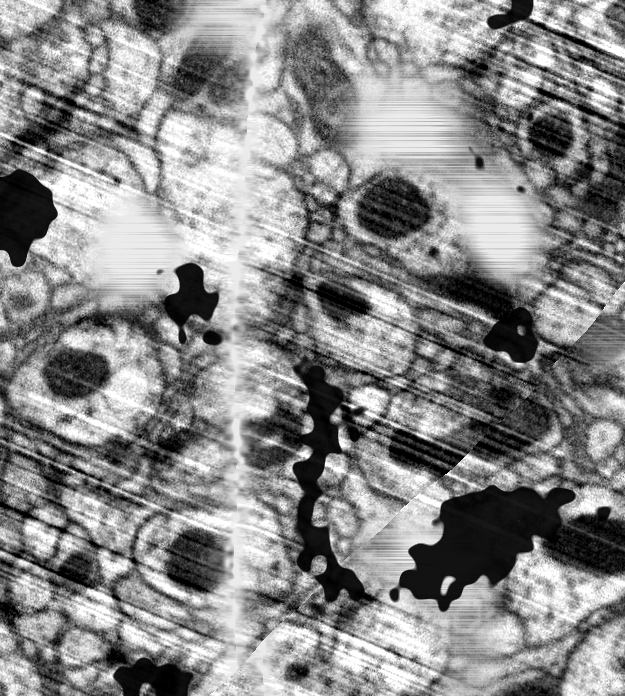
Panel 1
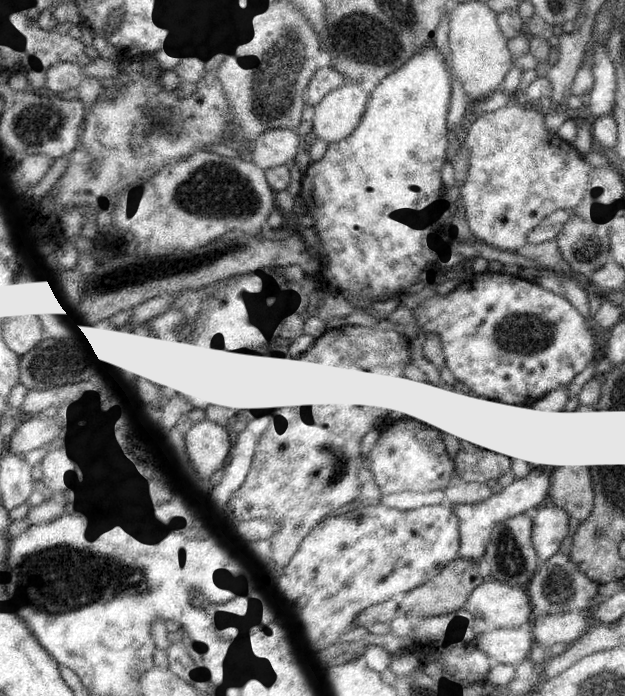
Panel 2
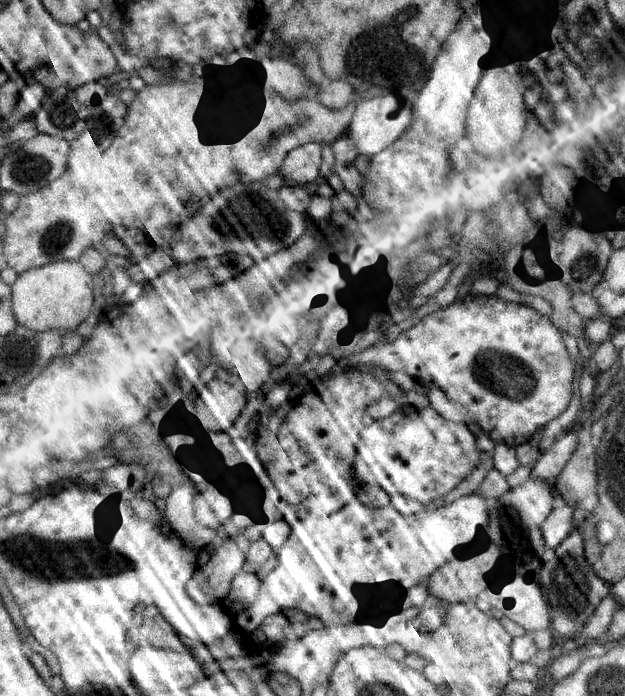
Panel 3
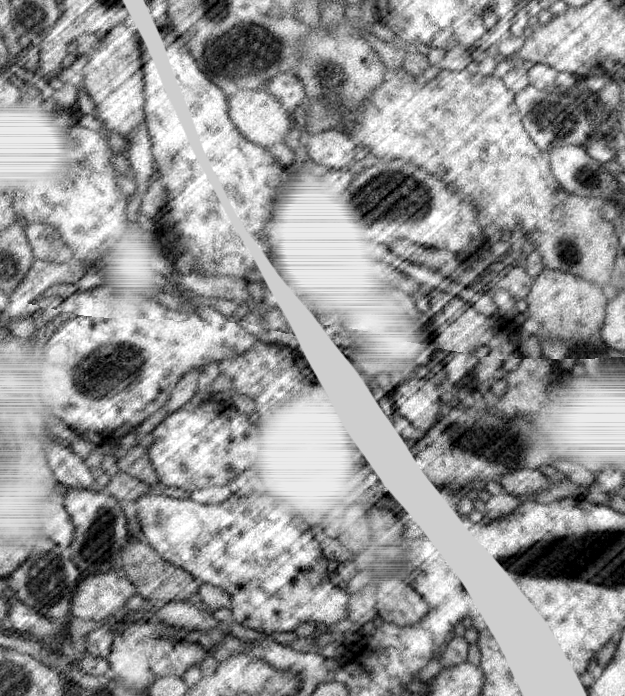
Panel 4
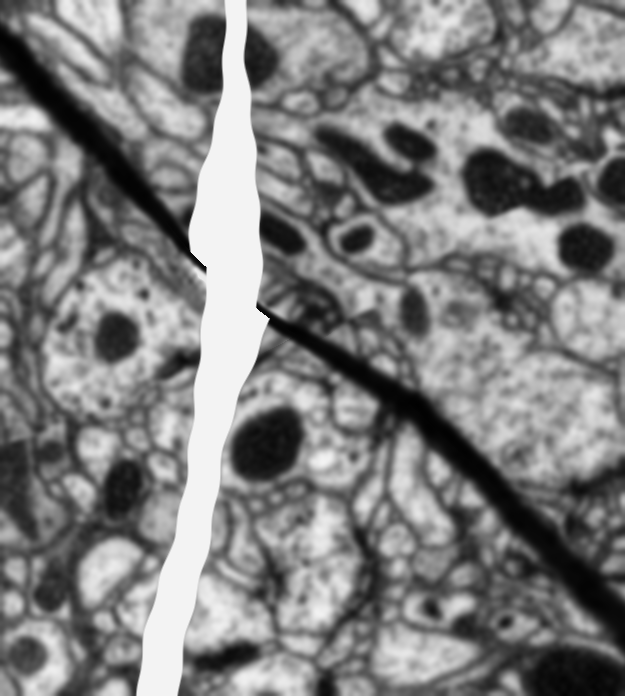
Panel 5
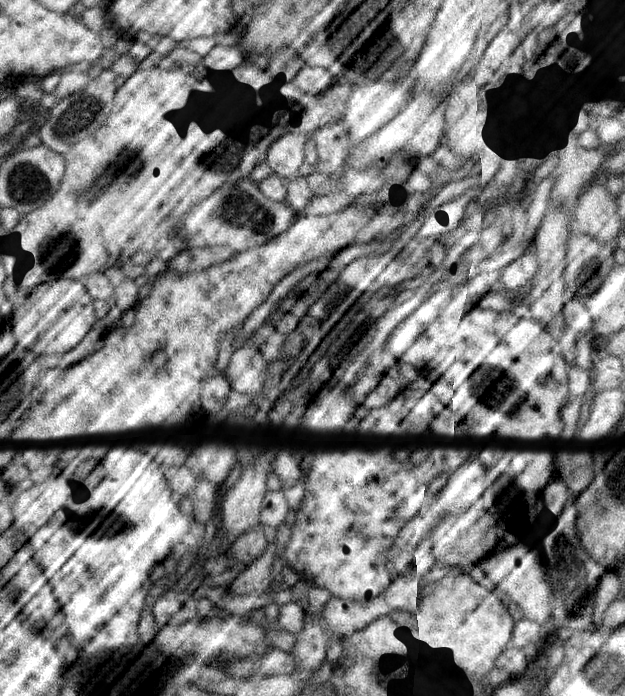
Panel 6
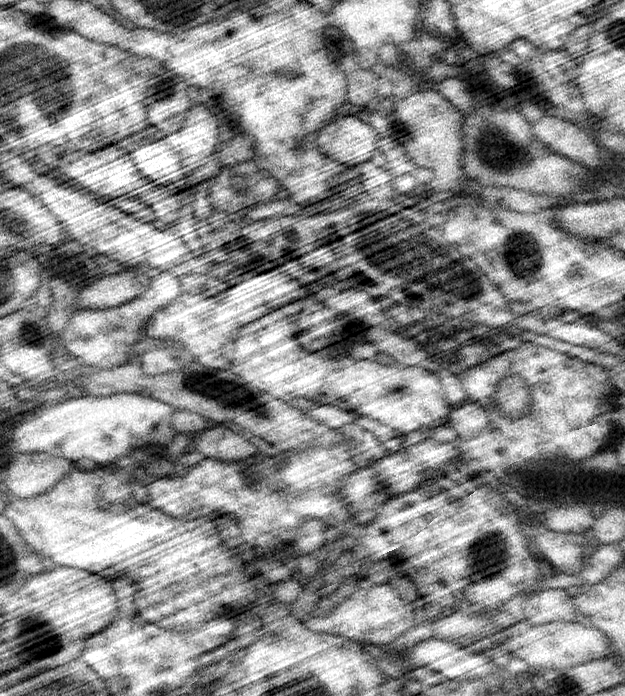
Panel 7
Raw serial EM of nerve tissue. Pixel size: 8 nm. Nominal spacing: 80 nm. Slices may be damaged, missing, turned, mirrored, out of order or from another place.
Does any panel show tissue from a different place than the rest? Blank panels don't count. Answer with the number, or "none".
7

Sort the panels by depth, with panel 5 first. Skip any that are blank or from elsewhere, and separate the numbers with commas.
5, 6, 3, 4, 2, 1

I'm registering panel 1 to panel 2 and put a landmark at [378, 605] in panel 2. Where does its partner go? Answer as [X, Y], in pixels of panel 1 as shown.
[206, 606]

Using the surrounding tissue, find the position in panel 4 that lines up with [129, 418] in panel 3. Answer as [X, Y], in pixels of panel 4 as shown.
[505, 421]

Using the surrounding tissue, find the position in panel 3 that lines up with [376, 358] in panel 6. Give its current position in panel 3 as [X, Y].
[371, 369]

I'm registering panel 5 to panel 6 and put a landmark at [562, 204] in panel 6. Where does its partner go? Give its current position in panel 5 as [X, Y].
[63, 155]

